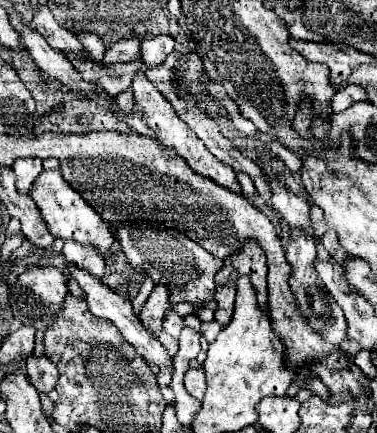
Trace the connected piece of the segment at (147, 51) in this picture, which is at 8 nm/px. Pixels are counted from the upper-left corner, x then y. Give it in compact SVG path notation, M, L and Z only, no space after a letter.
M158 35L152 39L144 39L142 41L142 61L150 67L164 63L166 55L172 53L176 45L176 39L172 35Z

